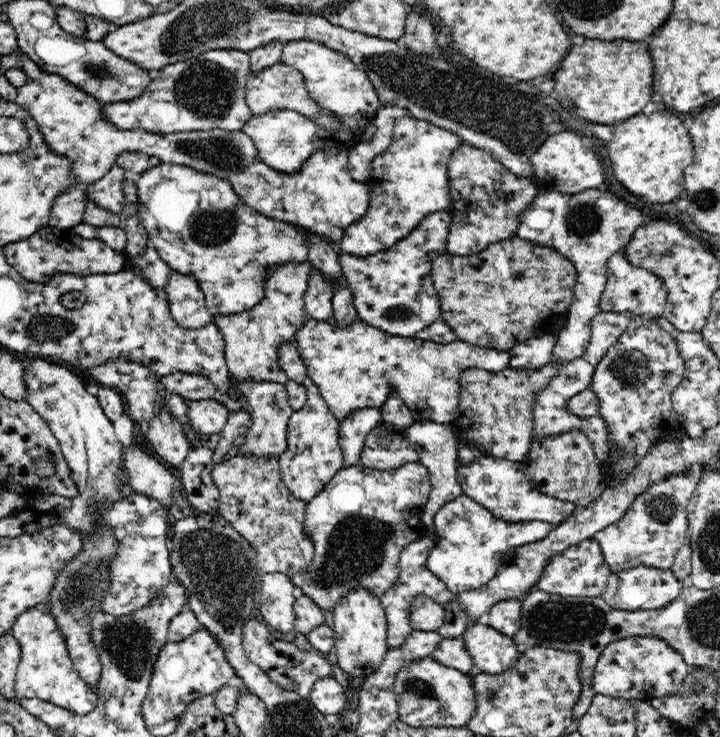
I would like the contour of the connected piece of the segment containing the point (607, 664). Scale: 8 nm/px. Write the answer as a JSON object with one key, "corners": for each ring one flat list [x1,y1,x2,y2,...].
{"corners":[[652,636,616,640,603,649,594,668,592,690,596,695,628,700,648,701,667,695,675,696,689,674,689,666,674,648]]}

